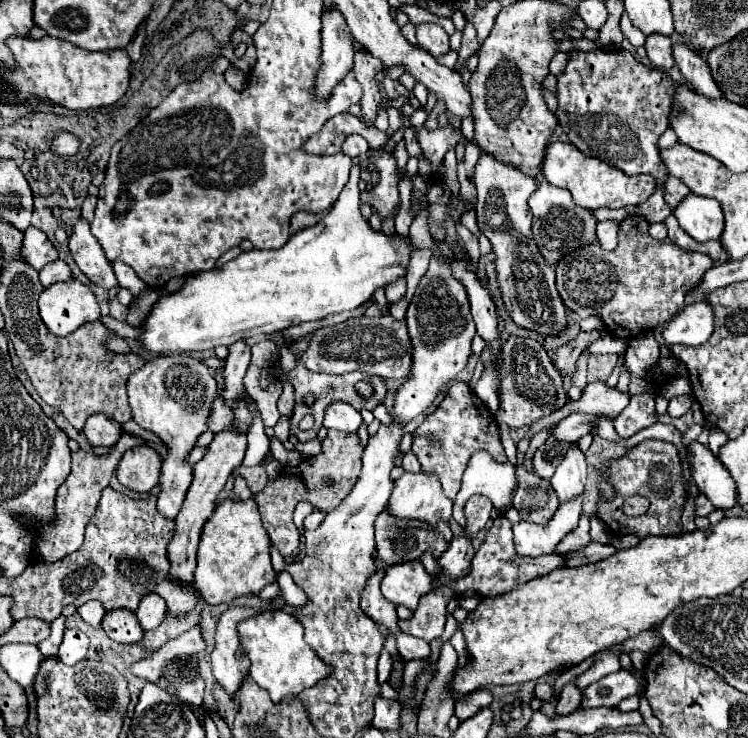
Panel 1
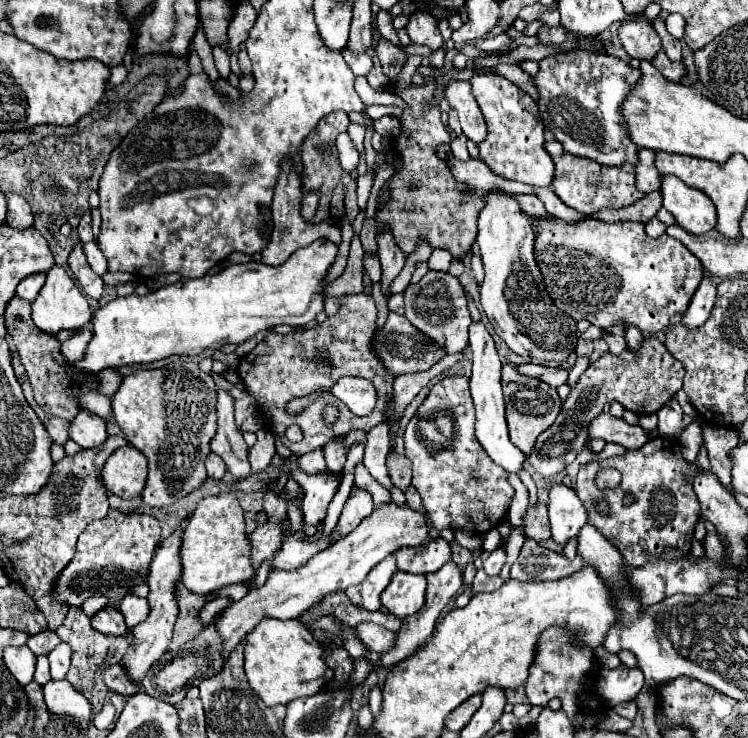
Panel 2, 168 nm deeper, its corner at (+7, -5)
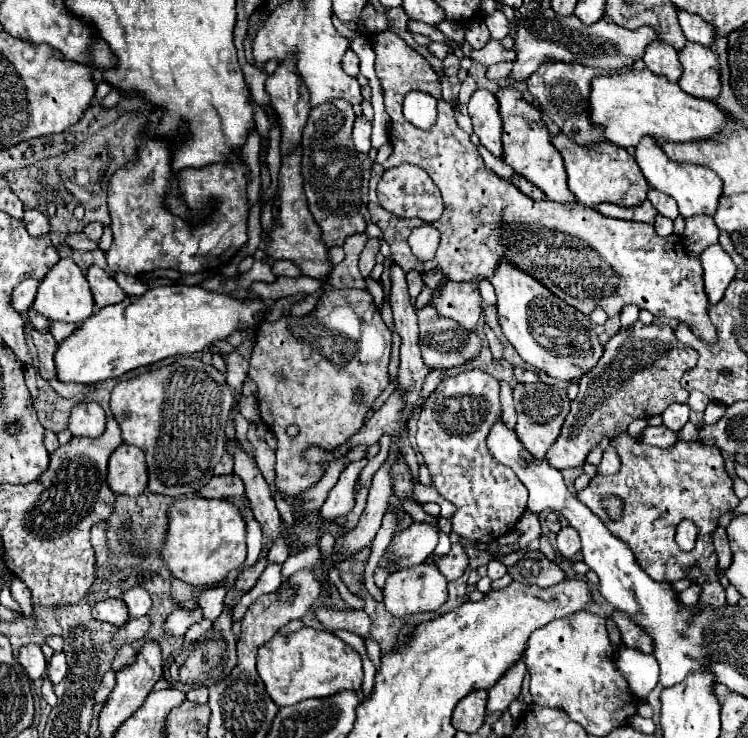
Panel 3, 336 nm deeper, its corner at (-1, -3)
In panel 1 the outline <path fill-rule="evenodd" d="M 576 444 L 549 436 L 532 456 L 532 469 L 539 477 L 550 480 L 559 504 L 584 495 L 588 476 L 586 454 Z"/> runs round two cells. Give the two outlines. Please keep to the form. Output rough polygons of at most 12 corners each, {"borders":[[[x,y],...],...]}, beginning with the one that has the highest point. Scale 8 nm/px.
{"borders":[[[549,436],[532,456],[534,473],[551,480],[571,445]],[[566,451],[550,483],[559,504],[584,495],[586,454]]]}

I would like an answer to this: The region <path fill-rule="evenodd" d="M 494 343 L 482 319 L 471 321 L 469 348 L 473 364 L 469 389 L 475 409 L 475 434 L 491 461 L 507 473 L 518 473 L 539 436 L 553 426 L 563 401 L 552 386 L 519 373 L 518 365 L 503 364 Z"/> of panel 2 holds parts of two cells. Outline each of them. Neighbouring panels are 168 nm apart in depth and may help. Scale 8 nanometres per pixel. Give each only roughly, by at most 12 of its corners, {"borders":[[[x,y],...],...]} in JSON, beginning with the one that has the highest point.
{"borders":[[[471,321],[469,389],[475,434],[507,473],[523,469],[505,419],[496,344]],[[503,364],[509,438],[525,456],[563,406],[552,386]]]}

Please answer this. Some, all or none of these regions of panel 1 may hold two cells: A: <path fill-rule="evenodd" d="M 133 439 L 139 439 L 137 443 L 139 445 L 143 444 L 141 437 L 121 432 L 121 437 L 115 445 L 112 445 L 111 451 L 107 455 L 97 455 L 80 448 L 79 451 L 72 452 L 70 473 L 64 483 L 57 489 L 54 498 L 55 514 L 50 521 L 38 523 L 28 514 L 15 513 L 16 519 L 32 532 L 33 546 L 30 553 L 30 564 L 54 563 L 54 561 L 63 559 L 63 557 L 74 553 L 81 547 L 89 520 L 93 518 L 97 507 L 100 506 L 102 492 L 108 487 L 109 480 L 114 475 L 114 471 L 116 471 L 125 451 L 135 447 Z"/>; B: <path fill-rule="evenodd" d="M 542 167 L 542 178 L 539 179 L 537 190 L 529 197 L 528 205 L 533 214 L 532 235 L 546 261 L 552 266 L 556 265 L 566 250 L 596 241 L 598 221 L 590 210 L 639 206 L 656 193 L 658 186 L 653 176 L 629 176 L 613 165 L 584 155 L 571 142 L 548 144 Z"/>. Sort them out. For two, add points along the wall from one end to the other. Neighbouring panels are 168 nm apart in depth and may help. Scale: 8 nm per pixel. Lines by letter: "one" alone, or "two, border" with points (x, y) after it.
A: one
B: two, border (541, 178), (546, 179), (555, 186), (564, 188), (576, 204), (589, 210)

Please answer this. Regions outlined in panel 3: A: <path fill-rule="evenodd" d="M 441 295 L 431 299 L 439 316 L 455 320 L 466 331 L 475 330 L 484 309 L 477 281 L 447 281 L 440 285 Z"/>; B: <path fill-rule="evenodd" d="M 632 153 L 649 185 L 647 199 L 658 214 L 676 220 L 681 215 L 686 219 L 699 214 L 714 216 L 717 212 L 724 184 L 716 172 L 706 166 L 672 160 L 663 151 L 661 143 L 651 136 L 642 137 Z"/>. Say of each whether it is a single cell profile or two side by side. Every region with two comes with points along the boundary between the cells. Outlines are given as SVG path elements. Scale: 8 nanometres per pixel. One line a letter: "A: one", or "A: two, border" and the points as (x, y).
A: one
B: two, border (649, 187), (651, 186), (667, 194), (676, 204), (680, 215)

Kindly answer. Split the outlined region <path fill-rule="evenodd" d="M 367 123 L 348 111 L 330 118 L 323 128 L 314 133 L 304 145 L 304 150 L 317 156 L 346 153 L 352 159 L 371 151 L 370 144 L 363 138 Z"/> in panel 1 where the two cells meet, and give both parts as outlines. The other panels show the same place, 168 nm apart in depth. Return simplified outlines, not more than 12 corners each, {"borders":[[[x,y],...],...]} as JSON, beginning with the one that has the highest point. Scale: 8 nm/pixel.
{"borders":[[[348,111],[330,118],[304,150],[317,156],[342,152],[348,135],[367,123]],[[358,133],[345,138],[342,153],[352,159],[371,151],[368,141]]]}

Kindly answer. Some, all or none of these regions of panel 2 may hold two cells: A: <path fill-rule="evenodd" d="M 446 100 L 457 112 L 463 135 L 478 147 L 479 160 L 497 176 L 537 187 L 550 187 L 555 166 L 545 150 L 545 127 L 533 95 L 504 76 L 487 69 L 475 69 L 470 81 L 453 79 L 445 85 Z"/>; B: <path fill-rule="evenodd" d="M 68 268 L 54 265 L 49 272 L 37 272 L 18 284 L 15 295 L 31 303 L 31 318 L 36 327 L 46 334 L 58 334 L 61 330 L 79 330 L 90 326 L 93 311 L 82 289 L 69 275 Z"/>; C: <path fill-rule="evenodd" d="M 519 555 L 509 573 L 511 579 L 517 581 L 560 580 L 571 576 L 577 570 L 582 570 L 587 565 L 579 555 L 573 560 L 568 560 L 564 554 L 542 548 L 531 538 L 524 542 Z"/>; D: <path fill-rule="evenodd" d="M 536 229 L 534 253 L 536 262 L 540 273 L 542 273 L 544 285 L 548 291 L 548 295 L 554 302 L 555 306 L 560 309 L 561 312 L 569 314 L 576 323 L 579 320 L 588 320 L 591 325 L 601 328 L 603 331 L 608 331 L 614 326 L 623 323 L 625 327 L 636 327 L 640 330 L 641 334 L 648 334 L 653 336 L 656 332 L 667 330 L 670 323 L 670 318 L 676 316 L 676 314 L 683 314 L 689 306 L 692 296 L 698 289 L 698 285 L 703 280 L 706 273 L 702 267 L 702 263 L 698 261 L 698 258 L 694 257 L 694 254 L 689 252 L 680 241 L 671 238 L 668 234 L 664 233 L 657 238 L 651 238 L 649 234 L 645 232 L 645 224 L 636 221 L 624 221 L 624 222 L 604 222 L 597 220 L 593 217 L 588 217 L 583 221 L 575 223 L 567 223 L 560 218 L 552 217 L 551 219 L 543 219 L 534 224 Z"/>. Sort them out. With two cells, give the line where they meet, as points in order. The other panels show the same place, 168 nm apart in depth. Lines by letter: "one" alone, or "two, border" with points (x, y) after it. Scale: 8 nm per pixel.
A: two, border (469, 82), (471, 94), (481, 111), (486, 127), (485, 135), (477, 145)
B: two, border (47, 273), (45, 280), (31, 302)
C: one
D: one

